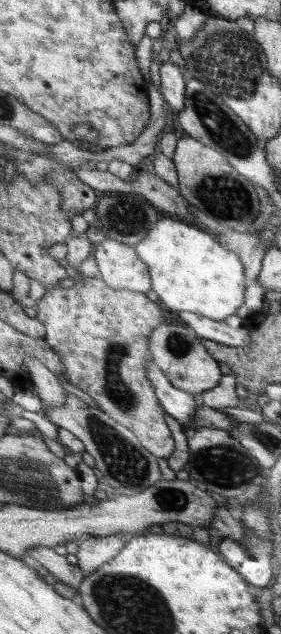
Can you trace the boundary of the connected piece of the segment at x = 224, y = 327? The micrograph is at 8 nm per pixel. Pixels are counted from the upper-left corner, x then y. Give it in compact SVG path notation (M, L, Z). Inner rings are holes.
M178 312L186 326L191 327L200 337L229 346L247 346L249 334L244 319L238 315L216 321L196 312Z

